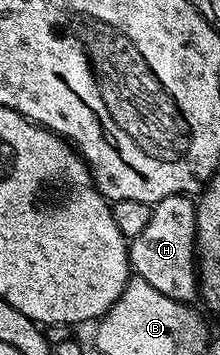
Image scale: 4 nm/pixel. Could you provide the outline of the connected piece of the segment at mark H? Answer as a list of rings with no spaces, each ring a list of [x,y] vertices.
[[[172,195],[163,197],[163,201],[152,204],[151,221],[147,221],[143,233],[129,243],[129,265],[136,278],[147,281],[147,285],[155,285],[163,297],[171,297],[180,303],[192,304],[199,295],[197,278],[197,205],[188,195]]]

